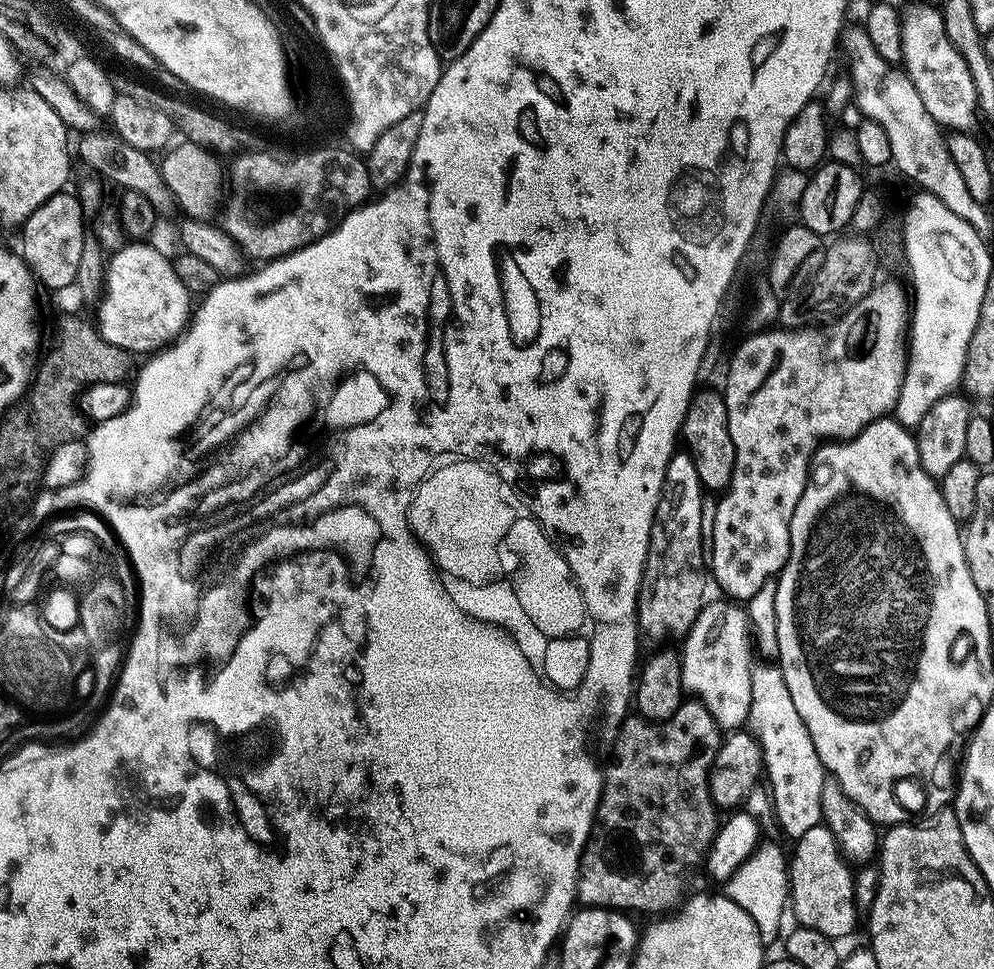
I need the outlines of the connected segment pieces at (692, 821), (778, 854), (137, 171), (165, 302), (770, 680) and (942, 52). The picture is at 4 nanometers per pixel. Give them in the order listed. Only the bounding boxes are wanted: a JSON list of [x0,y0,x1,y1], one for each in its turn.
[[576,698,722,914],[724,843,790,944],[78,131,177,219],[99,242,194,354],[747,663,826,842],[900,4,978,130]]

